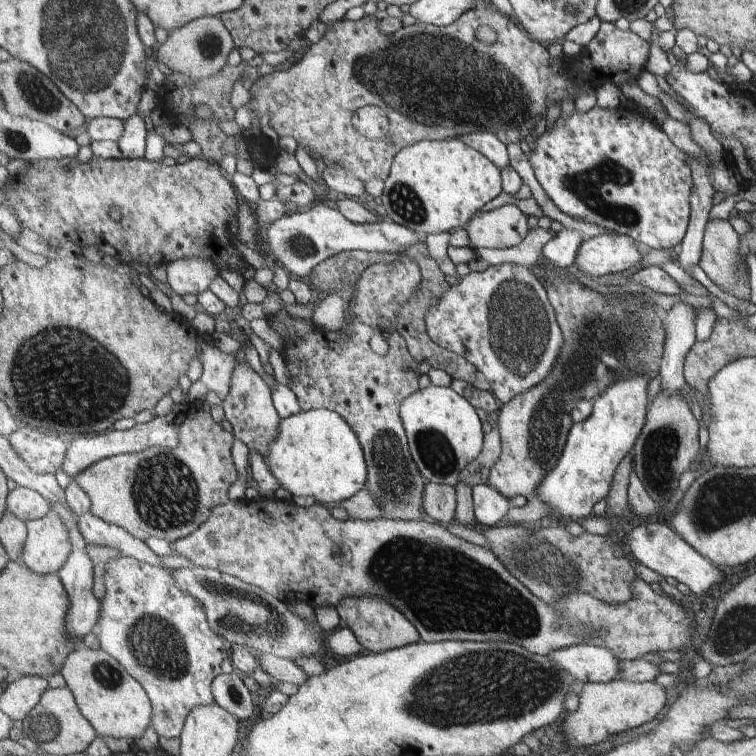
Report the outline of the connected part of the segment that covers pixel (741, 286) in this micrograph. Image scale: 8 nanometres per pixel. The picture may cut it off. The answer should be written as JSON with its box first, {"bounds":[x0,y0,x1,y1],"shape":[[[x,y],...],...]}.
{"bounds":[700,218,749,300],"shape":[[[713,218],[707,224],[700,268],[723,292],[737,300],[749,300],[749,282],[744,257],[739,252],[739,238],[727,219]]]}

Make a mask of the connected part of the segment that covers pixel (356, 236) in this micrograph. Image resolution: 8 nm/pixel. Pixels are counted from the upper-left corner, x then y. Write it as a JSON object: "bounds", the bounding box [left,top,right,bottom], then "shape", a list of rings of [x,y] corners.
{"bounds":[264,199,427,279],"shape":[[[320,199],[315,206],[305,212],[285,213],[279,220],[266,226],[264,231],[266,242],[272,255],[287,268],[290,276],[299,279],[309,279],[314,269],[325,260],[339,255],[344,251],[397,252],[424,241],[427,236],[421,236],[415,230],[391,221],[388,217],[375,223],[353,223],[338,210],[325,206]]]}

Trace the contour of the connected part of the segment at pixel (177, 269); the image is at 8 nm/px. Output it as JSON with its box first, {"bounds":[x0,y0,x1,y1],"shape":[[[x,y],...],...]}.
{"bounds":[167,258,220,297],"shape":[[[181,258],[181,260],[175,260],[167,266],[168,272],[168,284],[172,290],[180,296],[187,296],[187,294],[195,295],[198,297],[203,292],[210,290],[211,284],[220,275],[220,269],[213,260],[207,258]]]}

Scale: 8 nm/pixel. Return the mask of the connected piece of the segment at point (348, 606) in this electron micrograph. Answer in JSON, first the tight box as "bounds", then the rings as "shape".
{"bounds":[337,596,422,652],"shape":[[[346,596],[337,610],[349,630],[355,634],[357,641],[369,652],[394,650],[422,640],[417,628],[405,614],[399,612],[389,600],[381,596]]]}

